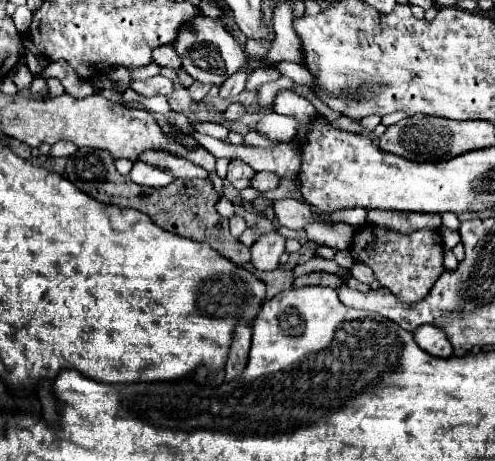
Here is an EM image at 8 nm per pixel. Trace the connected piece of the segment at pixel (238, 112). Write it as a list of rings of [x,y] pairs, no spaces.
[[[233,102],[233,104],[229,104],[227,110],[223,112],[223,120],[225,120],[225,122],[237,122],[243,114],[245,114],[245,108],[243,108],[241,104]]]

